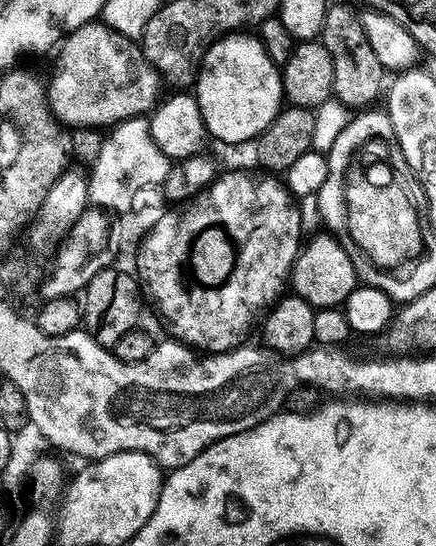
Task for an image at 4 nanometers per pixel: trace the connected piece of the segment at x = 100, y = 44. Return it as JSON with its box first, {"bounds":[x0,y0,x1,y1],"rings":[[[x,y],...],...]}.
{"bounds":[46,22,159,129],"rings":[[[91,22],[69,32],[65,40],[61,41],[57,52],[58,61],[54,64],[54,73],[46,84],[46,99],[54,117],[67,129],[105,129],[107,126],[119,124],[121,120],[131,120],[133,116],[146,116],[159,103],[158,71],[146,61],[141,47],[133,39],[125,37],[103,22]]]}

